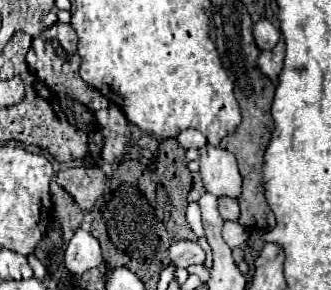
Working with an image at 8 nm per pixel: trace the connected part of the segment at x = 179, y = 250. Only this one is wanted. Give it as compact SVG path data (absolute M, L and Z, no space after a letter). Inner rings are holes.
M179 240L169 248L169 258L177 268L187 268L205 260L205 250L191 240Z

